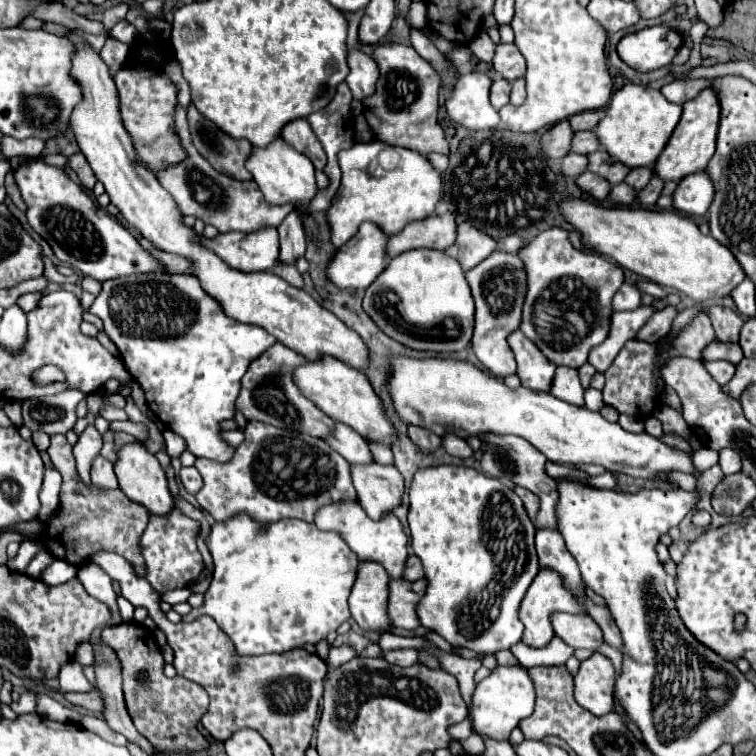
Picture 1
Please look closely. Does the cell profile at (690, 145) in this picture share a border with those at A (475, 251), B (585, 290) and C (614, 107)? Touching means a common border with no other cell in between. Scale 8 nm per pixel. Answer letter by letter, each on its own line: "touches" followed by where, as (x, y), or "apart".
A: apart
B: apart
C: touches (670, 135)

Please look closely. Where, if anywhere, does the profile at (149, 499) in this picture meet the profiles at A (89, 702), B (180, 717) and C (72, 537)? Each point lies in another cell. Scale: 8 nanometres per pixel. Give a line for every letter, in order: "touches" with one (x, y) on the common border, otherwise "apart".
A: apart
B: apart
C: touches (135, 500)

